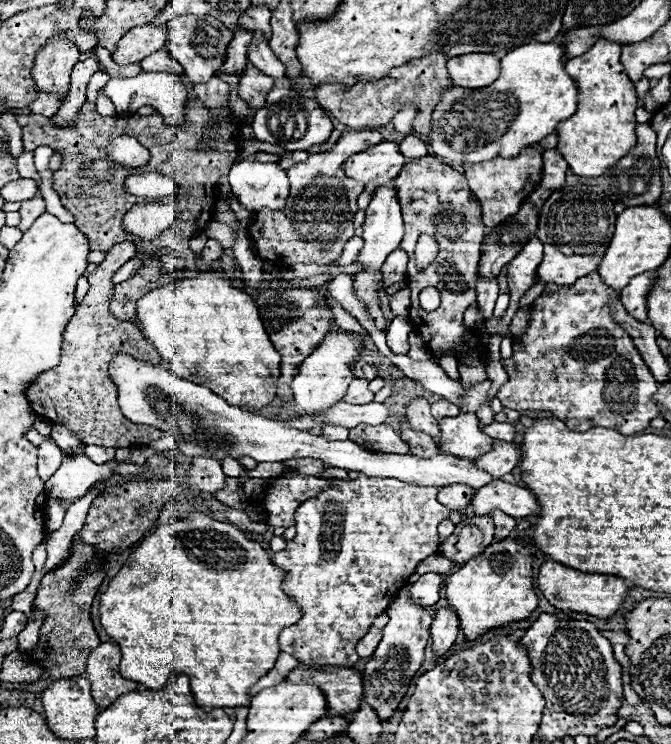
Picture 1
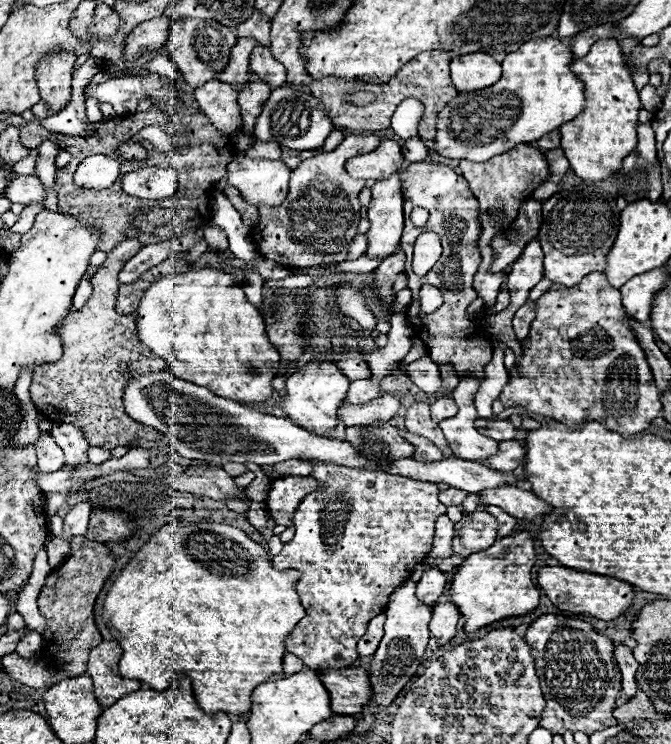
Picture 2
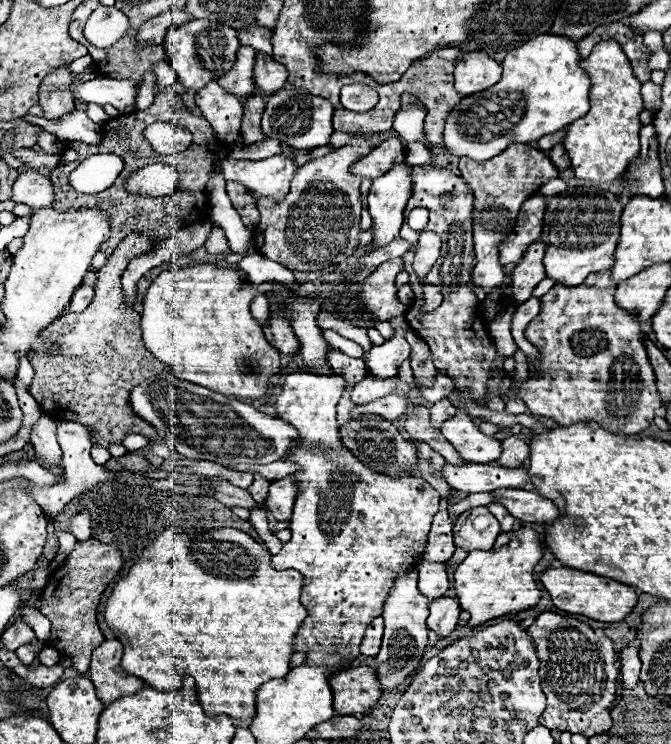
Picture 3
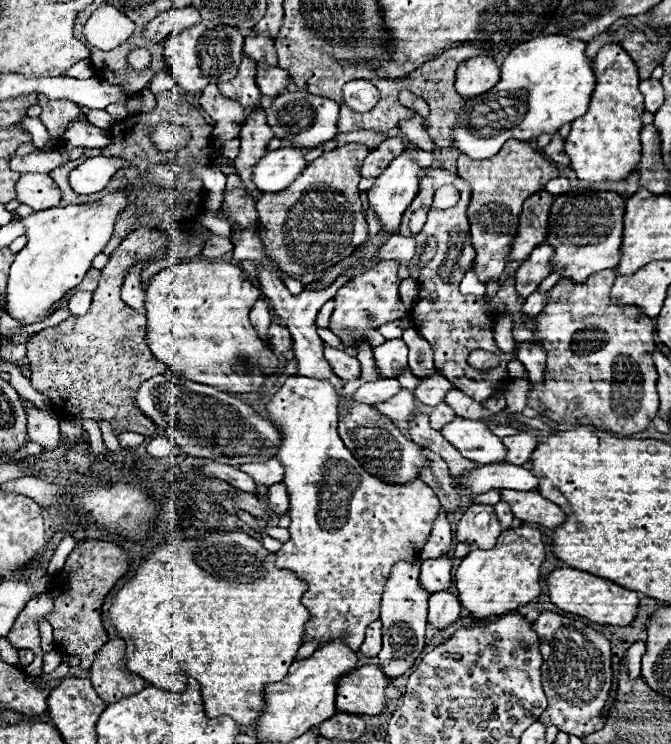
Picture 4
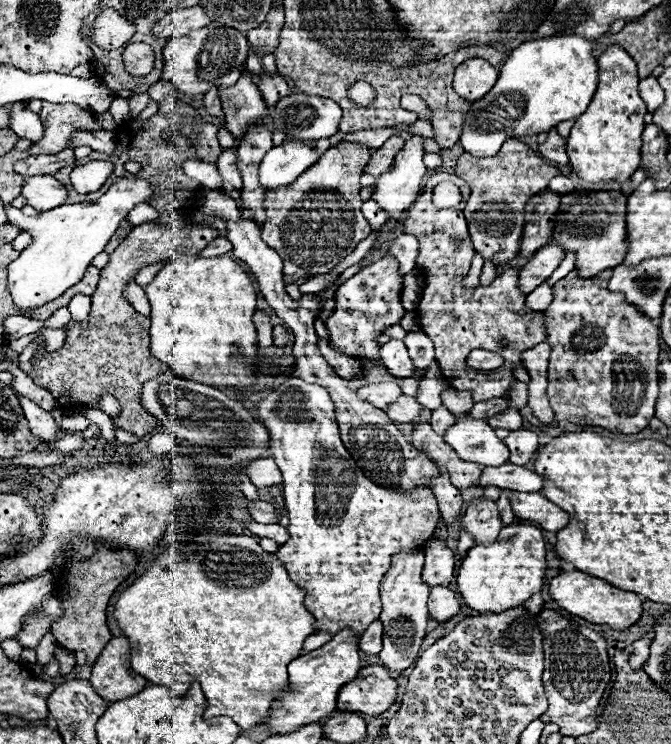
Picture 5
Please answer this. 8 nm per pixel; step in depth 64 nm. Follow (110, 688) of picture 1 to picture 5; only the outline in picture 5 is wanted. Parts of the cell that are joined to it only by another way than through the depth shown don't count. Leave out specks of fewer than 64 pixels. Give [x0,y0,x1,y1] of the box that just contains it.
[90,636,148,702]

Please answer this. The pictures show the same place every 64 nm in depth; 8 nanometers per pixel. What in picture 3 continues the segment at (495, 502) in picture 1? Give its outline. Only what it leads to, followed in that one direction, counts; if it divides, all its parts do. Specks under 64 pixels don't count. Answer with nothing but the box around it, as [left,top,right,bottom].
[492,488,560,524]

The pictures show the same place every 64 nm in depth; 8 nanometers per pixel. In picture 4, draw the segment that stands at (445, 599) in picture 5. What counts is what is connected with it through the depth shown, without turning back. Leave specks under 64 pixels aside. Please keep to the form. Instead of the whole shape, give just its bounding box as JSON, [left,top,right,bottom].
[428,590,460,630]

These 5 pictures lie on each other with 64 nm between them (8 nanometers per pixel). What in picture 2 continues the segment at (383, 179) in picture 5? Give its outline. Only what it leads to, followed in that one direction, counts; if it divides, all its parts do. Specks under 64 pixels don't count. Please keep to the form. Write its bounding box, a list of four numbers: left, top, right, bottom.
[368,172,404,258]

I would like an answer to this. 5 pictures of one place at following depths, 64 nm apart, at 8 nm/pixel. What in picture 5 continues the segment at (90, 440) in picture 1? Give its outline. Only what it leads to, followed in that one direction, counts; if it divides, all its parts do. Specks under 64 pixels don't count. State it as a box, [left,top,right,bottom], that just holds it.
[30,222,218,438]

